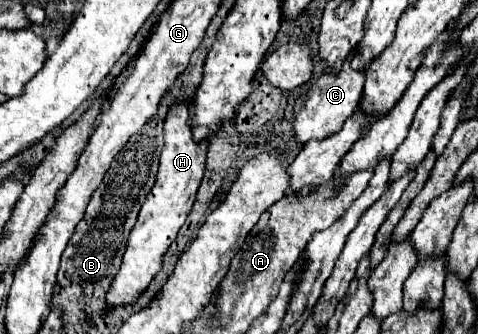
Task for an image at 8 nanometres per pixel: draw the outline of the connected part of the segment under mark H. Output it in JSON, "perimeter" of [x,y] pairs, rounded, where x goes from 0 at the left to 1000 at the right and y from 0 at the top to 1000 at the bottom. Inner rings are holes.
{"perimeter":[[[366,302],[354,314],[341,392],[345,392],[345,434],[337,452],[333,518],[328,518],[328,536],[324,536],[324,554],[312,590],[303,596],[291,632],[291,656],[270,704],[270,728],[266,728],[266,751],[253,781],[253,805],[241,823],[224,871],[228,913],[278,907],[291,889],[291,877],[303,871],[312,841],[337,811],[341,757],[366,722],[379,674],[387,668],[391,638],[404,620],[416,548],[425,536],[437,422],[421,422],[421,428],[404,422],[404,404],[400,404],[404,392],[395,386],[395,308],[391,302]]]}

